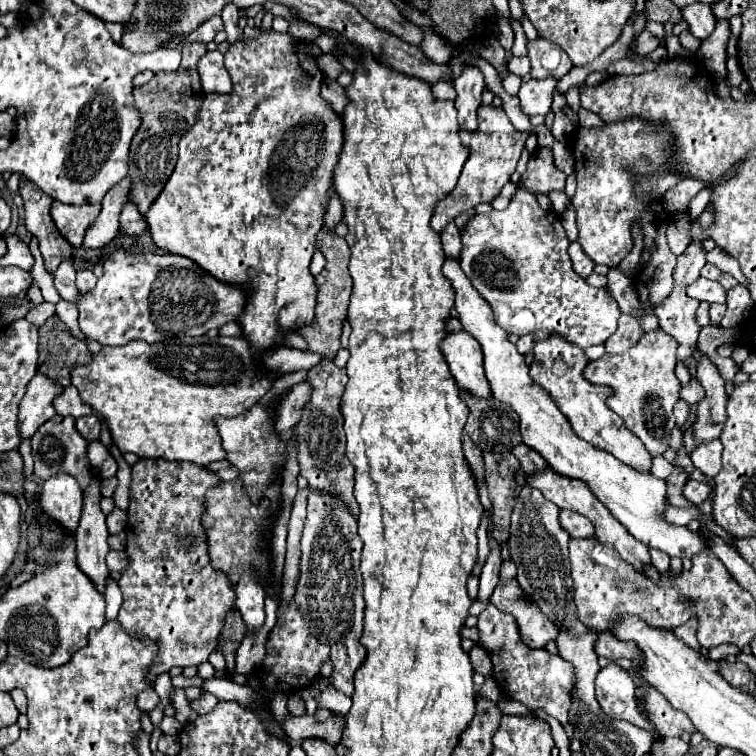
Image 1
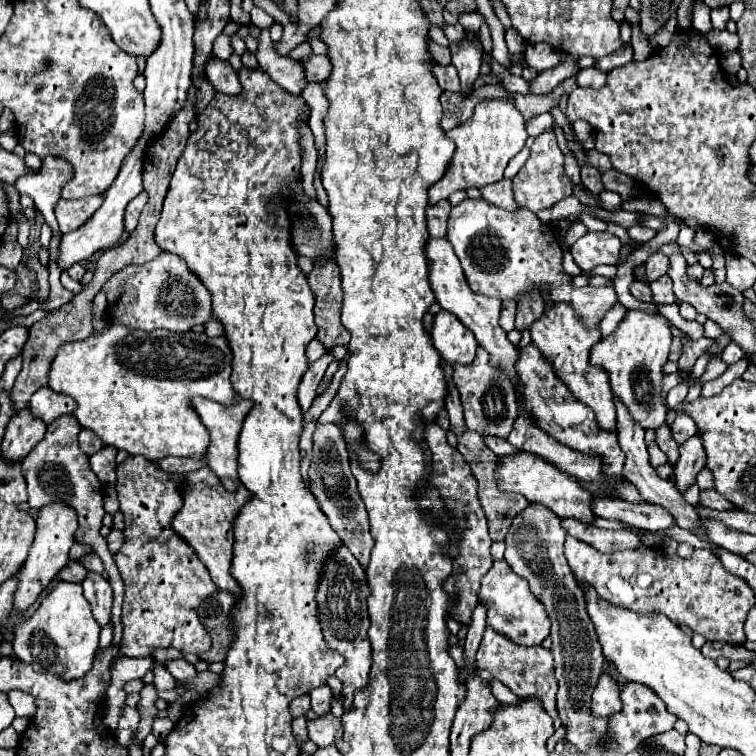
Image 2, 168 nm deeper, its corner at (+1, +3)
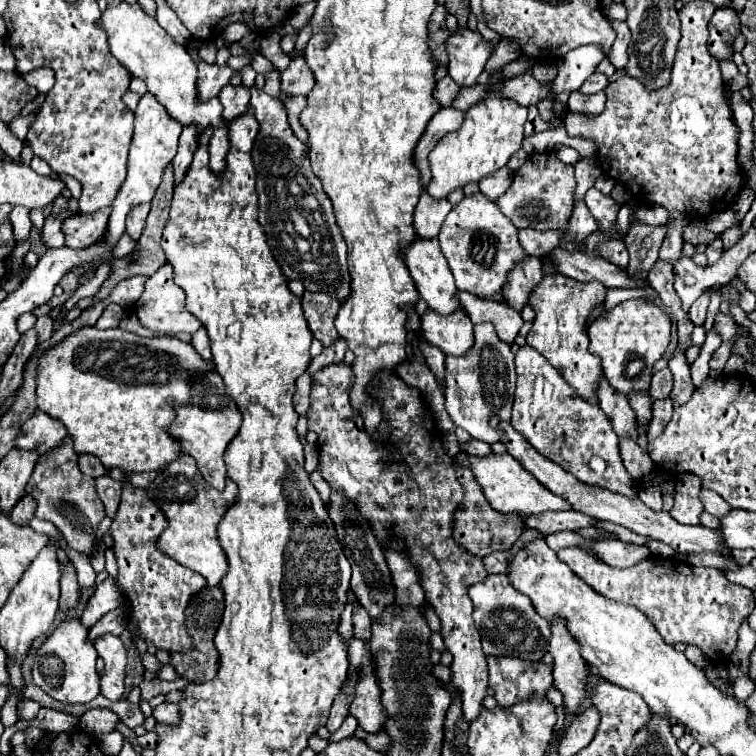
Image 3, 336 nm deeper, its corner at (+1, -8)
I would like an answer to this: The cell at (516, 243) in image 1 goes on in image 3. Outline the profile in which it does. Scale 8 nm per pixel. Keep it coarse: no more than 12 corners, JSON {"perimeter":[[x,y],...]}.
{"perimeter":[[480,191],[452,207],[438,241],[456,287],[500,293],[526,257],[518,229]]}

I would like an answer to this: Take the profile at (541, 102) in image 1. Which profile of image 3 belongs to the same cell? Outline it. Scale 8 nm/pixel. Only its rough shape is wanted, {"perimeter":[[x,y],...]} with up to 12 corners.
{"perimeter":[[600,45],[570,51],[558,63],[552,93],[578,91],[606,55]]}

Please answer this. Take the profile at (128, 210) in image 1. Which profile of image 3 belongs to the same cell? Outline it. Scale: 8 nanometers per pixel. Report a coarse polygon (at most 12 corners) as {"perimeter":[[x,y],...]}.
{"perimeter":[[150,203],[132,207],[126,231],[138,241],[144,229]]}

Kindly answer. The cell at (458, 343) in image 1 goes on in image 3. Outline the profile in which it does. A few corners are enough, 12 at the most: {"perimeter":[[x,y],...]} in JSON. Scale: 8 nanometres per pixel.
{"perimeter":[[464,309],[422,315],[422,337],[448,355],[474,345]]}

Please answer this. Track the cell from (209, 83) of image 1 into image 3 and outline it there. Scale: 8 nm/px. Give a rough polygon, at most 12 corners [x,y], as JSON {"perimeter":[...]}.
{"perimeter":[[226,85],[218,97],[232,121],[250,105],[250,89]]}

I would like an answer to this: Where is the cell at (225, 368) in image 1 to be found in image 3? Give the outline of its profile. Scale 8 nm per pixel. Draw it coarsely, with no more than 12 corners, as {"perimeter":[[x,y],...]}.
{"perimeter":[[82,327],[40,357],[36,403],[78,455],[162,471],[190,343]]}

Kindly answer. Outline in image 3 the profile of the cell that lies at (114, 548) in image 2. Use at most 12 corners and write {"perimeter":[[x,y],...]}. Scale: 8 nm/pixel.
{"perimeter":[[102,583],[88,601],[82,625],[88,629],[108,611],[120,607],[120,591]]}

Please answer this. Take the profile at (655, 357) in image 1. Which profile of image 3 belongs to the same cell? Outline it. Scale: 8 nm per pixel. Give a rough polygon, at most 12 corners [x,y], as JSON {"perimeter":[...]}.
{"perimeter":[[622,301],[590,327],[610,385],[648,391],[670,315]]}

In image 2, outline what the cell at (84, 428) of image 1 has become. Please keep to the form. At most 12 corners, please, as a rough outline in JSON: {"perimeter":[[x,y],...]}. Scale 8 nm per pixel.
{"perimeter":[[88,428],[80,430],[82,452],[92,456],[102,448],[102,440]]}

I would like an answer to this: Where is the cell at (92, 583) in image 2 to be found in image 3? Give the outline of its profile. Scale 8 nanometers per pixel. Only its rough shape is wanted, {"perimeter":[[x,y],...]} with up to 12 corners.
{"perimeter":[[120,637],[94,643],[104,661],[100,695],[120,701],[126,649]]}

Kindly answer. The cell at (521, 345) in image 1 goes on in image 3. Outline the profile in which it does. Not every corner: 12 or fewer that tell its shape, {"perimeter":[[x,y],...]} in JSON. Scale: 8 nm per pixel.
{"perimeter":[[528,255],[510,271],[502,291],[508,305],[522,311],[532,287],[542,279],[542,263]]}

